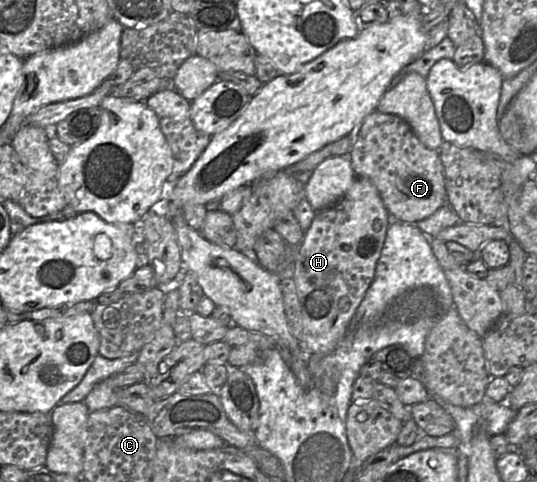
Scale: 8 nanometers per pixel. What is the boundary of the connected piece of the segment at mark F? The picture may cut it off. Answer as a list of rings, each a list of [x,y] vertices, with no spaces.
[[[377,110],[368,115],[349,153],[349,159],[356,175],[367,177],[375,185],[393,220],[417,223],[447,204],[444,167],[439,152],[425,147],[410,125],[397,115]]]

